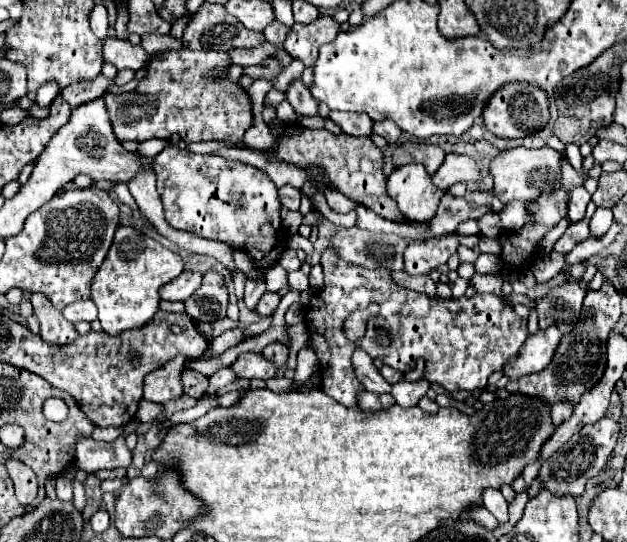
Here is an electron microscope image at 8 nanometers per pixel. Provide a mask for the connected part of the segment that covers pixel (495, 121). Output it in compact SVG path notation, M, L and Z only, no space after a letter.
M507 83L507 87L501 87L501 91L495 91L489 97L489 103L483 111L485 127L505 139L513 137L525 137L529 133L539 131L547 119L549 119L549 97L539 87L529 87L529 83Z

